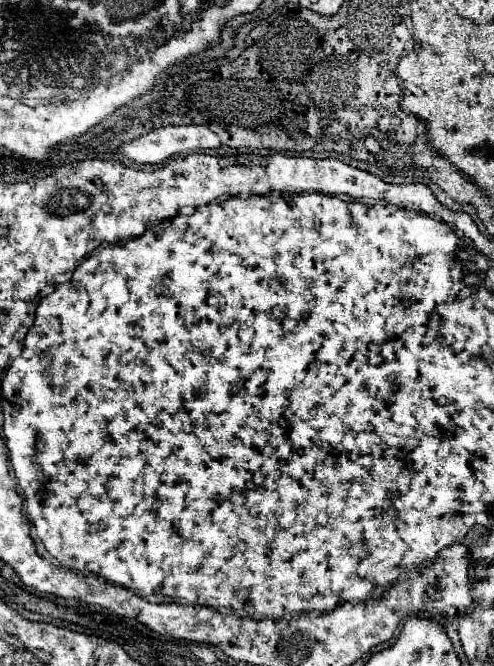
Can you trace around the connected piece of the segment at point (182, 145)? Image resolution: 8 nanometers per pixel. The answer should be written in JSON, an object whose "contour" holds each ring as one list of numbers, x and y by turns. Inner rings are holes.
{"contour":[[202,125,184,127,160,127,140,135,134,141,124,141,118,153,136,163,162,163,176,153,190,153,196,149,216,149,220,147,220,137]]}

